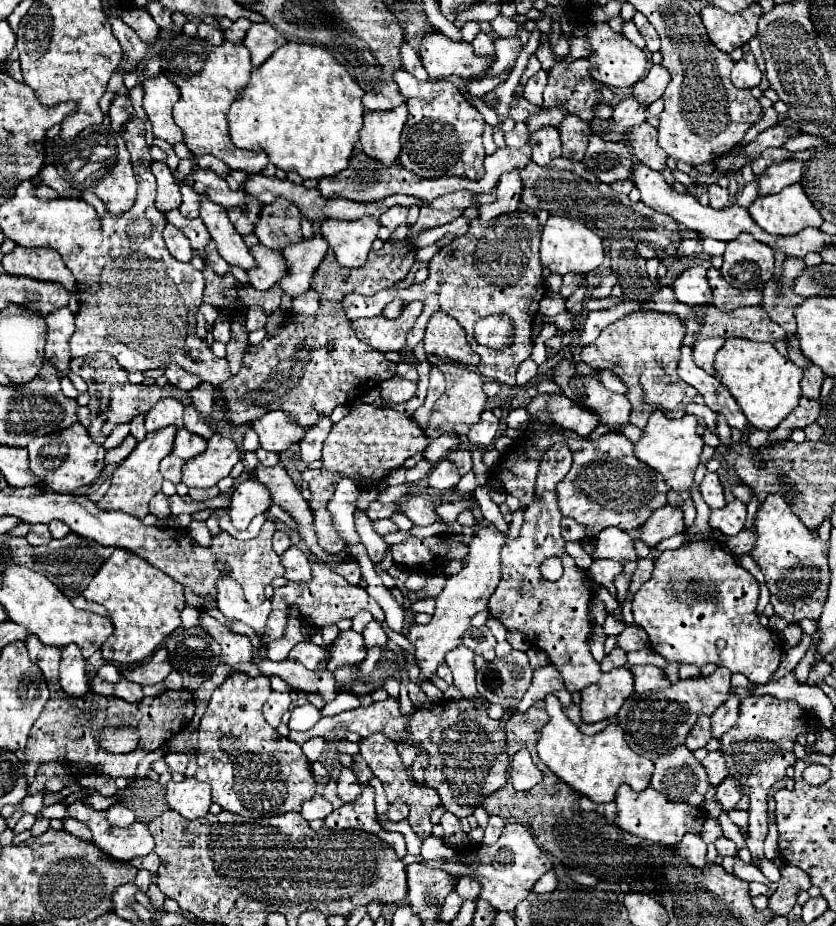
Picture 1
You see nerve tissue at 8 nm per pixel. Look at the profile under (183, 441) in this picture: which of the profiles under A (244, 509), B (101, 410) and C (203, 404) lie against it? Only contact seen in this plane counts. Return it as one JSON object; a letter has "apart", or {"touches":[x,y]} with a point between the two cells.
{"A":"apart","B":"apart","C":"apart"}

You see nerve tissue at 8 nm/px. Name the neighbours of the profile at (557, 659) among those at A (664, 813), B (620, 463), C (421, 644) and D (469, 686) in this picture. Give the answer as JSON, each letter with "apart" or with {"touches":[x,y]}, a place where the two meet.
{"A":"apart","B":{"touches":[563,478]},"C":{"touches":[501,573]},"D":"apart"}

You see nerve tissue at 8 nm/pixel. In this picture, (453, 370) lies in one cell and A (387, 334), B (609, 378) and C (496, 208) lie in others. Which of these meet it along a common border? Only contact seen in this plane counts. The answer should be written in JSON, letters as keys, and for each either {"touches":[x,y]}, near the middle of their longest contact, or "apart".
{"A":"apart","B":"apart","C":"apart"}

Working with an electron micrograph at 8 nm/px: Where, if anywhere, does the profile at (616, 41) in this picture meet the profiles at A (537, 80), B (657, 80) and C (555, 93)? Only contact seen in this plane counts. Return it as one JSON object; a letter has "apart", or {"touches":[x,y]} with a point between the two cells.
{"A":"apart","B":{"touches":[636,82]},"C":{"touches":[589,73]}}

